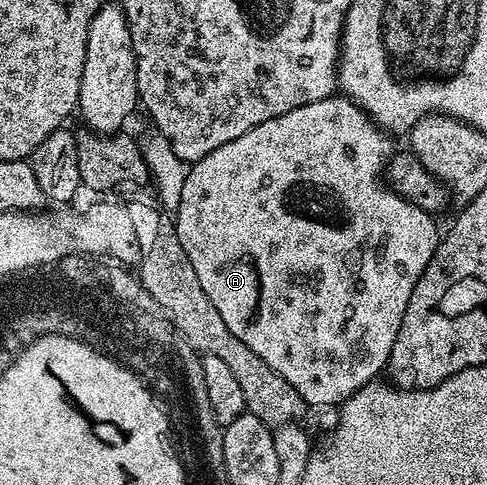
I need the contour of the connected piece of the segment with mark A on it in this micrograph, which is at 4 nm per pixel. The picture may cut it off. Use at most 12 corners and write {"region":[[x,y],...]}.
{"region":[[332,96],[182,175],[228,330],[311,408],[384,373],[439,246]]}

